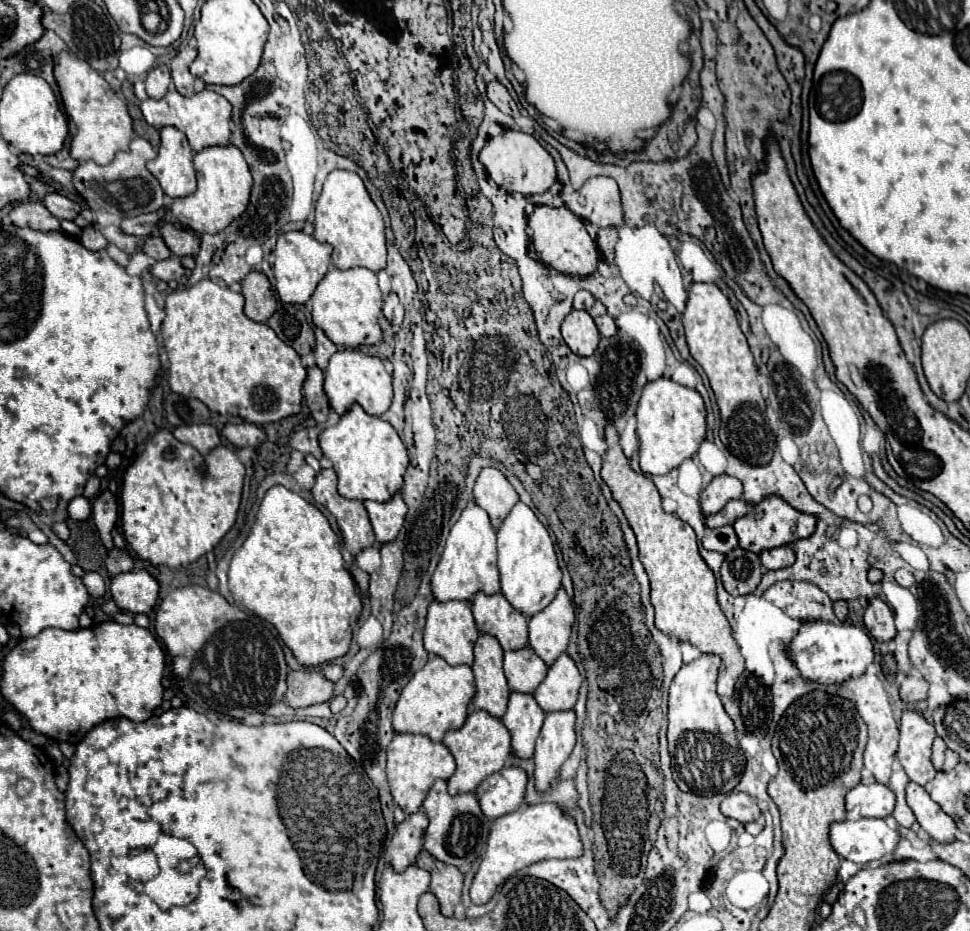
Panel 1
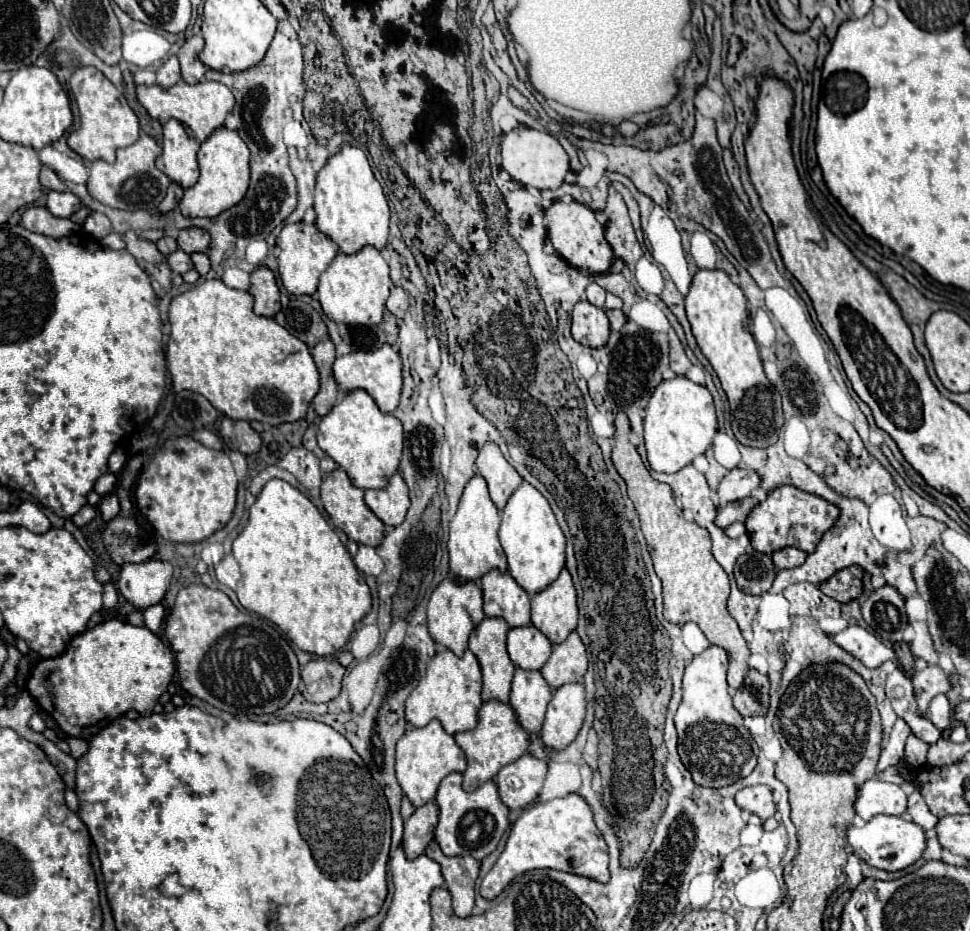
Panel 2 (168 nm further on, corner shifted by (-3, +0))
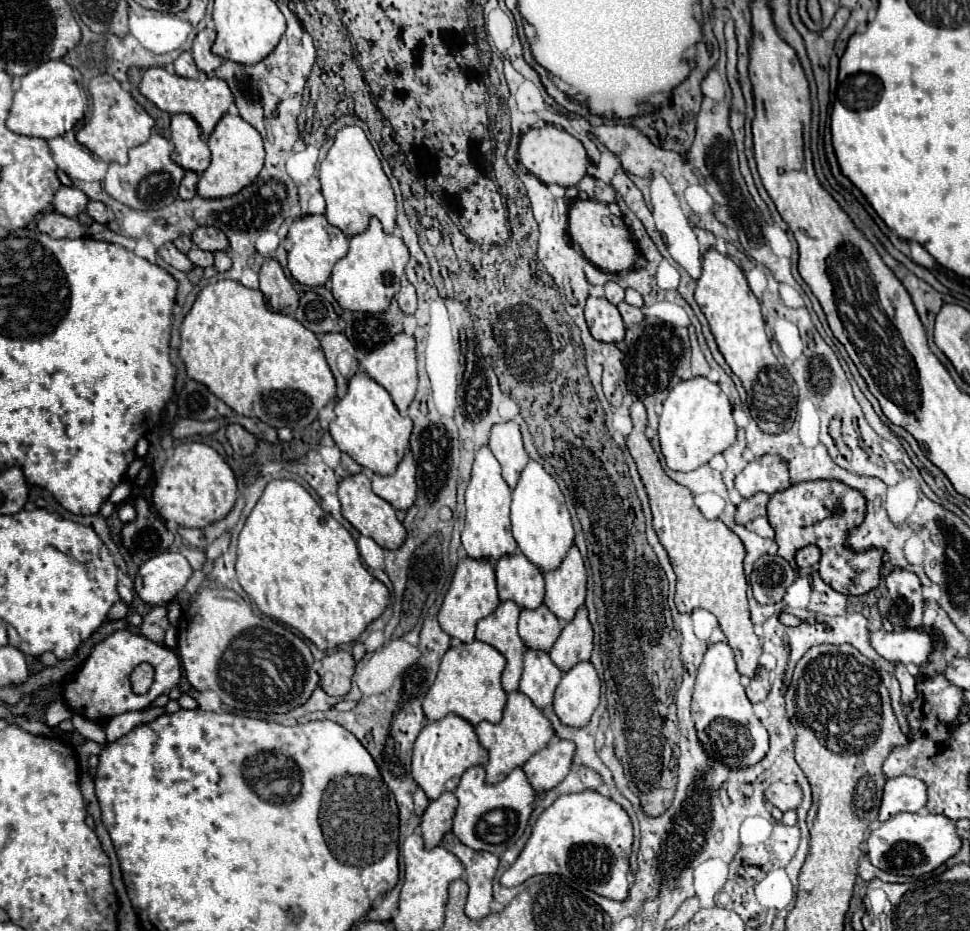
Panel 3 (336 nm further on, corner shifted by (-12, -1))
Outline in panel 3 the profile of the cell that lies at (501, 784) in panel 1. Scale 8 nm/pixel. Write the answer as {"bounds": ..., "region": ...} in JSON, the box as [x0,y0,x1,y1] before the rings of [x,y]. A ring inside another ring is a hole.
{"bounds":[523,739,575,793],"region":[[[553,739],[543,751],[535,753],[523,765],[523,771],[535,791],[539,791],[539,793],[551,791],[571,771],[573,757],[575,757],[575,743],[573,741]]]}

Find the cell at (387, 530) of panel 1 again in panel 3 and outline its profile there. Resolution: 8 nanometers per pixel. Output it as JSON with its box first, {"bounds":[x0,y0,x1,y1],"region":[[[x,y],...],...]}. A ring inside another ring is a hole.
{"bounds":[373,453,415,511],"region":[[[405,453],[397,471],[391,475],[373,475],[373,491],[389,501],[395,509],[407,511],[415,501],[415,461],[413,453]]]}

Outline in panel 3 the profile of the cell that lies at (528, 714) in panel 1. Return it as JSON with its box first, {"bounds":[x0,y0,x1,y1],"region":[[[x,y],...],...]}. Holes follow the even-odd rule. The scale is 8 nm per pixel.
{"bounds":[519,649,561,709],"region":[[[527,649],[519,691],[525,693],[539,709],[545,709],[553,703],[553,693],[561,681],[561,675],[561,669],[553,665],[547,651]]]}

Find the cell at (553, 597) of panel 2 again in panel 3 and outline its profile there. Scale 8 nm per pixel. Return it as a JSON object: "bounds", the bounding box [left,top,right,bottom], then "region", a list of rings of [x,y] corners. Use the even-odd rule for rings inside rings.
{"bounds":[545,545,587,621],"region":[[[573,545],[565,555],[565,561],[553,571],[545,571],[545,605],[561,619],[571,621],[577,607],[585,603],[587,571],[583,557]]]}

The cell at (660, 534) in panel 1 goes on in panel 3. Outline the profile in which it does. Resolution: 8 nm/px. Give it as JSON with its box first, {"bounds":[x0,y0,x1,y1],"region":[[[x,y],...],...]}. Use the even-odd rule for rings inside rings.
{"bounds":[627,401,761,677],"region":[[[635,401],[631,405],[631,419],[633,419],[633,431],[627,437],[627,447],[637,463],[639,475],[649,495],[653,511],[653,529],[659,535],[661,545],[667,549],[671,565],[677,575],[675,605],[681,613],[691,613],[693,609],[699,607],[711,611],[717,617],[723,633],[727,635],[731,649],[735,651],[739,673],[753,677],[759,667],[761,643],[753,631],[753,623],[749,617],[747,579],[743,571],[743,559],[745,559],[743,541],[725,523],[705,519],[699,507],[693,503],[689,489],[675,483],[663,471],[657,453],[653,451],[649,439],[645,437],[647,411],[641,401]]]}

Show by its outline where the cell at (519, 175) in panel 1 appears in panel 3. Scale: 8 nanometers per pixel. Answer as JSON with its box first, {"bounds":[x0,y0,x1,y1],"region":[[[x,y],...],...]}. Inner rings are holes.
{"bounds":[519,125,589,187],"region":[[[545,125],[541,129],[527,131],[519,141],[519,161],[543,183],[559,183],[565,187],[577,185],[587,175],[589,165],[589,157],[583,143],[555,125]]]}

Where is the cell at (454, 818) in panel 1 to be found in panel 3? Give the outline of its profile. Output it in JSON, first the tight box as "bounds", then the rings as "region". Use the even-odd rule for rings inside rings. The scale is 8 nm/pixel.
{"bounds":[453,765,539,855],"region":[[[481,765],[469,767],[469,769],[463,773],[463,777],[461,777],[461,781],[459,781],[457,789],[455,789],[455,795],[457,795],[457,799],[459,799],[459,807],[457,807],[455,819],[453,819],[453,833],[455,833],[455,835],[461,839],[461,843],[465,843],[467,847],[477,849],[477,851],[489,851],[489,853],[495,853],[495,855],[501,855],[501,853],[509,847],[509,843],[513,843],[513,841],[523,833],[523,829],[527,827],[527,821],[529,821],[529,817],[531,817],[533,803],[535,803],[535,799],[539,797],[537,791],[535,791],[535,789],[531,787],[531,783],[527,781],[523,767],[513,769],[511,775],[509,775],[505,781],[495,783],[495,785],[487,785],[487,783],[485,783],[485,769],[483,769]],[[493,809],[513,809],[513,811],[517,813],[519,825],[517,825],[517,833],[513,835],[515,839],[509,839],[509,841],[505,841],[505,843],[501,843],[501,845],[493,845],[493,843],[487,843],[485,839],[481,839],[481,837],[477,835],[477,825],[479,825],[481,817],[483,817],[485,813],[493,811]]]}

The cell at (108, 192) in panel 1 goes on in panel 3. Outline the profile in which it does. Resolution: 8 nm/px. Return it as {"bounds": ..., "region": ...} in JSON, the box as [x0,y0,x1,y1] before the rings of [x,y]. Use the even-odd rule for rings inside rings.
{"bounds":[103,133,185,211],"region":[[[153,133],[145,145],[139,145],[129,151],[127,165],[121,167],[119,163],[109,163],[109,171],[103,181],[107,193],[119,203],[139,211],[161,209],[165,205],[171,205],[179,197],[177,189],[185,175],[185,169],[171,161],[171,151],[173,151],[173,143],[161,137],[159,133]]]}

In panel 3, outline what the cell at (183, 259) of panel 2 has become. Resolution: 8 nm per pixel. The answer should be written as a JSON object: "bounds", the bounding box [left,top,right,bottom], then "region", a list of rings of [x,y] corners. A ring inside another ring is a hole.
{"bounds":[187,245,213,267],"region":[[[193,245],[193,249],[187,253],[187,257],[193,261],[195,267],[211,267],[213,265],[213,253],[211,251],[203,251],[197,245]]]}

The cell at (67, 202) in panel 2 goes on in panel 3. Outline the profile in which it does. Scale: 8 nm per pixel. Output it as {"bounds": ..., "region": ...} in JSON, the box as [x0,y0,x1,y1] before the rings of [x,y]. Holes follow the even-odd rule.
{"bounds":[53,185,89,219],"region":[[[65,185],[59,187],[59,191],[55,193],[55,199],[53,199],[55,211],[65,217],[73,217],[73,219],[87,209],[87,203],[89,203],[89,199],[85,197],[85,193],[81,189],[65,187]]]}

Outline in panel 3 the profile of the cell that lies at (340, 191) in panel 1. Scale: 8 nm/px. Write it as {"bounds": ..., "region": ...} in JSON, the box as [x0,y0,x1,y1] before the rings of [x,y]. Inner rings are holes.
{"bounds":[319,125,397,235],"region":[[[345,125],[345,127],[341,127],[337,131],[335,141],[333,141],[327,157],[321,163],[319,177],[321,177],[321,193],[323,193],[325,201],[327,201],[325,217],[327,217],[327,221],[331,225],[339,227],[345,235],[355,235],[355,233],[363,233],[365,227],[369,225],[369,217],[375,215],[383,223],[385,233],[393,233],[393,229],[395,229],[395,215],[397,215],[397,211],[395,211],[395,193],[391,189],[391,183],[389,183],[387,175],[383,173],[379,157],[375,155],[375,151],[373,151],[365,131],[359,125]]]}

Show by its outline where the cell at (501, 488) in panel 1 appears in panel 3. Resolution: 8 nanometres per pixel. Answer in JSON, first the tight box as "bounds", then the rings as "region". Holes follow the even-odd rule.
{"bounds":[489,421,529,489],"region":[[[507,421],[507,423],[493,425],[489,437],[489,449],[501,463],[507,485],[515,489],[521,471],[529,463],[529,455],[523,447],[523,435],[519,431],[519,423]]]}

